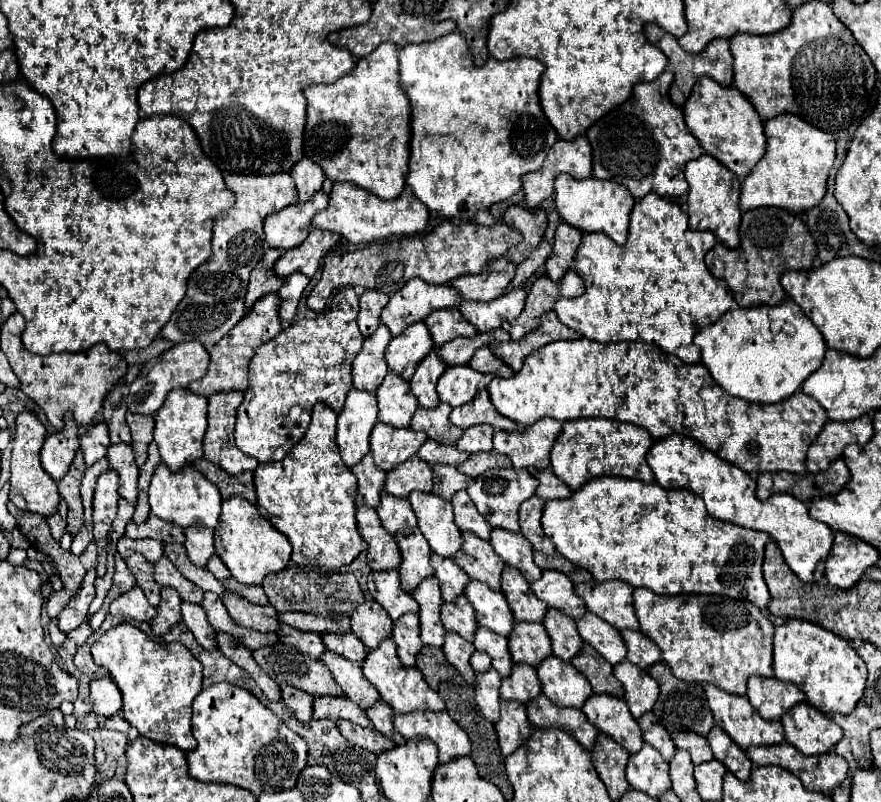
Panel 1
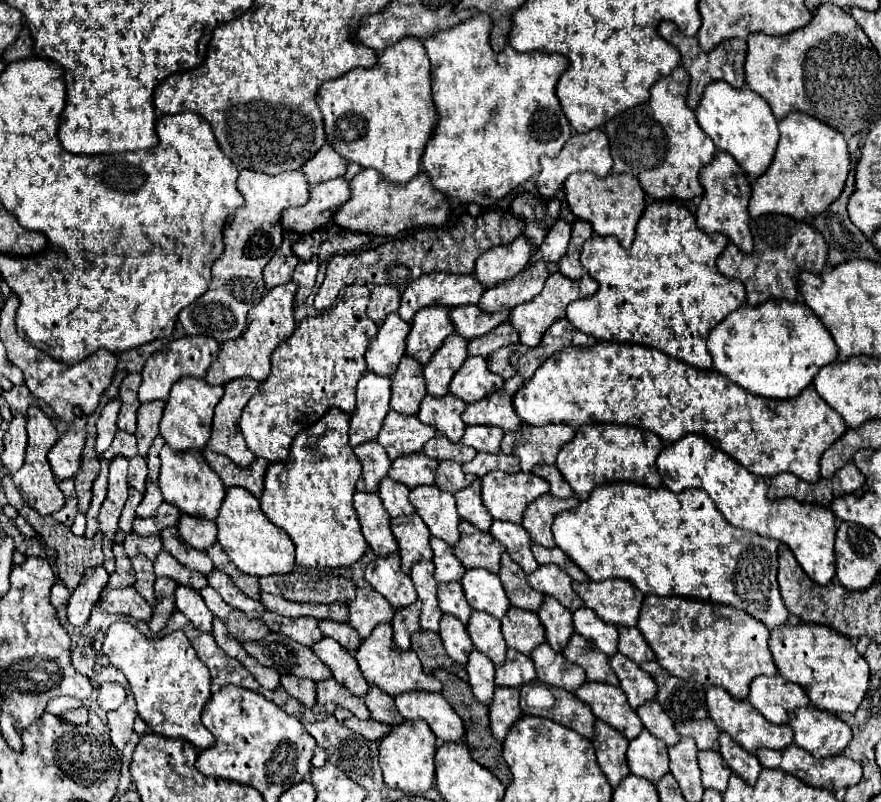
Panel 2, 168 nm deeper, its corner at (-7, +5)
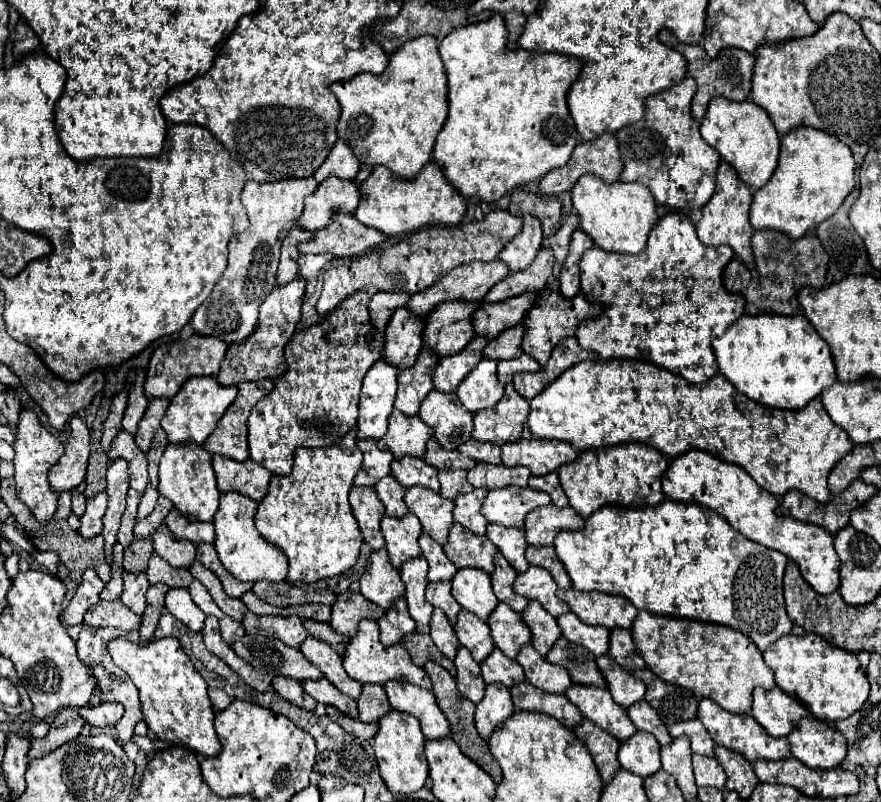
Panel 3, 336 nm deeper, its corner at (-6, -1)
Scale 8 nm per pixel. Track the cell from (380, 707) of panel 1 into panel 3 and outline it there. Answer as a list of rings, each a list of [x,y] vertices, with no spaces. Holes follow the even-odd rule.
[[[362,684],[362,694],[358,698],[358,718],[362,722],[378,722],[384,714],[388,714],[390,704],[386,702],[386,694],[380,684]]]

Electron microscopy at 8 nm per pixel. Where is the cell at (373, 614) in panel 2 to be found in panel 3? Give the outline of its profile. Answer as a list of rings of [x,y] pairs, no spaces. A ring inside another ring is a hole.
[[[346,590],[336,596],[336,602],[332,604],[332,616],[330,626],[346,636],[354,636],[354,630],[358,628],[358,622],[362,618],[374,618],[378,620],[384,608],[376,606],[374,602],[366,600],[360,592]]]

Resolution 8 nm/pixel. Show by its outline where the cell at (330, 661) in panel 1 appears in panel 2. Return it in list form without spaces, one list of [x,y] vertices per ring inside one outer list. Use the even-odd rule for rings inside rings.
[[[327,638],[313,644],[311,650],[331,668],[333,678],[339,684],[349,688],[355,696],[365,698],[369,684],[363,678],[363,674],[359,672],[359,664],[351,652],[347,652],[341,644],[335,644],[335,640],[327,640]]]

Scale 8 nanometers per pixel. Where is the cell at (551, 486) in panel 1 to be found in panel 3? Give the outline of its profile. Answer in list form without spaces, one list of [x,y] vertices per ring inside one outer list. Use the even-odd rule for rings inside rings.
[[[550,472],[550,474],[546,474],[546,476],[532,476],[528,486],[530,486],[532,490],[540,490],[540,492],[550,494],[554,506],[560,506],[560,508],[568,506],[568,498],[566,498],[560,482],[558,482],[558,474],[556,474],[556,472]]]

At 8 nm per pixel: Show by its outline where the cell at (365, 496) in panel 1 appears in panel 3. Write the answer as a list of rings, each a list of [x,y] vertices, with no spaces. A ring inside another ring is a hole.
[[[374,438],[358,440],[358,448],[364,452],[364,462],[354,478],[354,484],[374,486],[380,478],[390,474],[390,462],[394,460],[394,456],[390,450],[380,450]]]

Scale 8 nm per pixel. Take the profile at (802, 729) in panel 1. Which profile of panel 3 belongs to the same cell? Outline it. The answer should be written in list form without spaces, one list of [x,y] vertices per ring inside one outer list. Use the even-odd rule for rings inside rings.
[[[812,716],[802,718],[788,736],[792,756],[814,770],[830,770],[840,766],[846,758],[846,738],[842,734]]]

